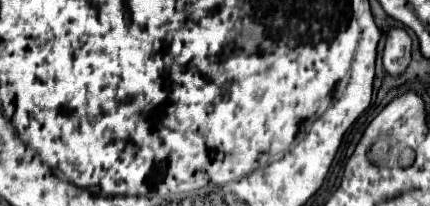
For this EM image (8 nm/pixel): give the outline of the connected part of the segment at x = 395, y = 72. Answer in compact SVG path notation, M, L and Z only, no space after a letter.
M392 28L388 32L388 40L386 40L386 48L384 48L384 70L390 76L402 76L408 66L410 66L410 36L402 30L402 28Z

